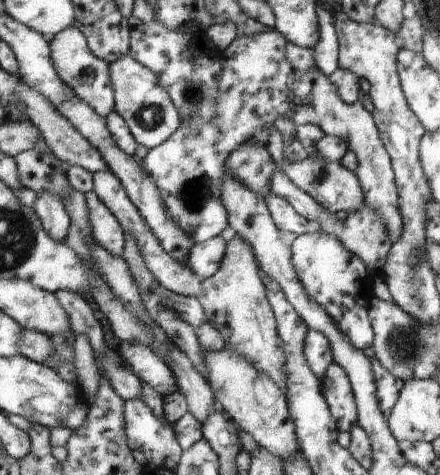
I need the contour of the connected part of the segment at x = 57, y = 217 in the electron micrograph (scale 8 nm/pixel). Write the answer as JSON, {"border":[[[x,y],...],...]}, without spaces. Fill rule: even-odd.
{"border":[[[47,192],[37,194],[37,201],[33,205],[42,227],[53,239],[65,243],[68,229],[71,227],[70,217],[60,199]]]}

